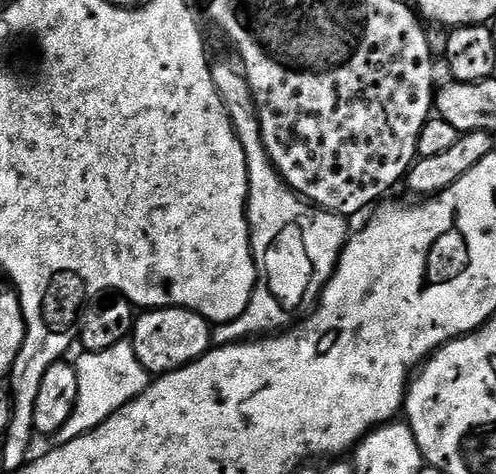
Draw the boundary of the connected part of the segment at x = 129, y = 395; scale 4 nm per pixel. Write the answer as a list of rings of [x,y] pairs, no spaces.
[[[125,340],[106,348],[102,352],[93,350],[81,353],[74,365],[78,372],[78,400],[74,404],[74,412],[70,412],[70,420],[62,424],[62,428],[54,435],[57,443],[69,442],[86,432],[90,432],[98,424],[102,424],[118,408],[134,400],[146,389],[150,375],[138,360],[131,341]]]

